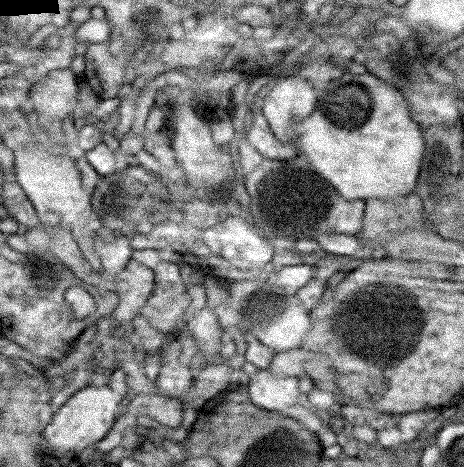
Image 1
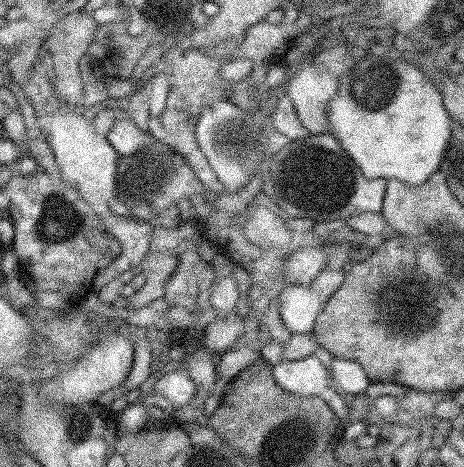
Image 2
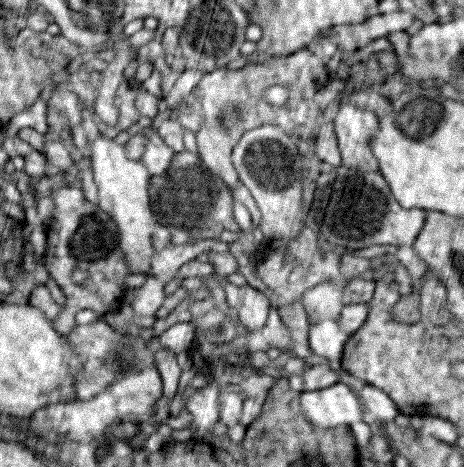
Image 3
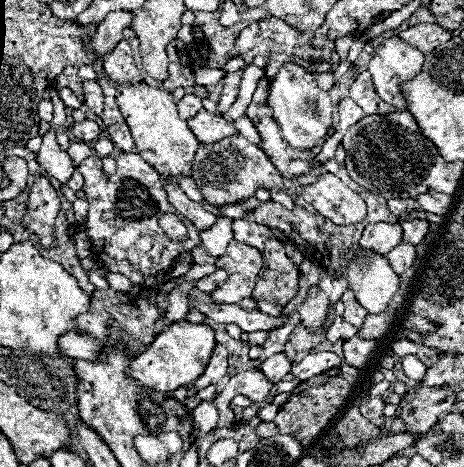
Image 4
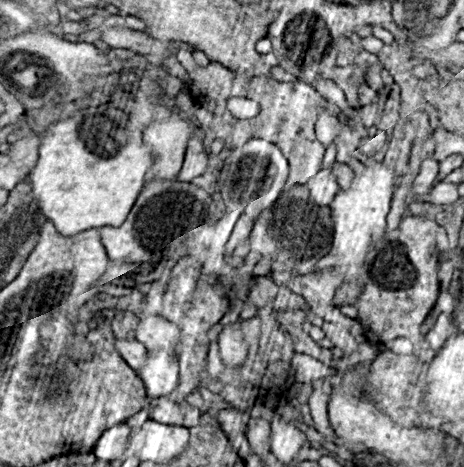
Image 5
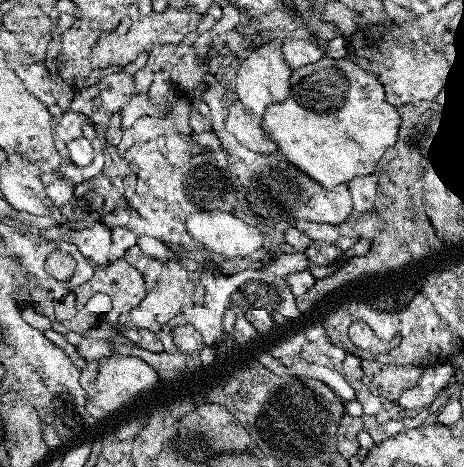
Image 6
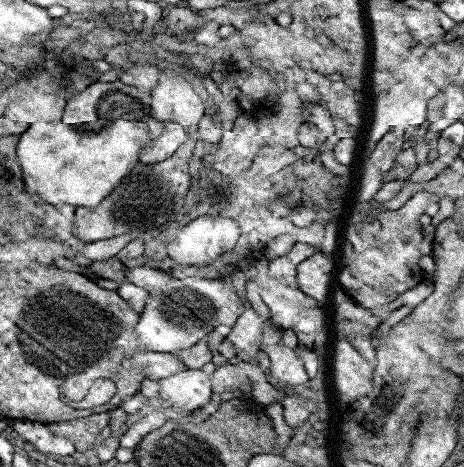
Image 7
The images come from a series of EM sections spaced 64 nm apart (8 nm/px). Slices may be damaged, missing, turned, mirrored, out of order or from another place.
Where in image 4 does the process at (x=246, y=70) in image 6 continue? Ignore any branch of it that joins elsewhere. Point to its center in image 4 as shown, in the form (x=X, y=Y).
(x=398, y=62)

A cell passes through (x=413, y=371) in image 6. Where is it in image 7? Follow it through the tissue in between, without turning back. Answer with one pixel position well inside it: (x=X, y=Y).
(x=81, y=431)

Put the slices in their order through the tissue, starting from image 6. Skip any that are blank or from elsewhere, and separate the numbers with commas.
6, 7, 1, 4, 2, 5, 3

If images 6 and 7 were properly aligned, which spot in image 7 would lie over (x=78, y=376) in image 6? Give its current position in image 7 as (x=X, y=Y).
(x=378, y=356)

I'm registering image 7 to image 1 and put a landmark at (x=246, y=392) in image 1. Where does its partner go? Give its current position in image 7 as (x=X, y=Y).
(x=214, y=392)

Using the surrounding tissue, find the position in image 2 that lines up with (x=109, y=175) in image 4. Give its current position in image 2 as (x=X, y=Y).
(x=33, y=195)

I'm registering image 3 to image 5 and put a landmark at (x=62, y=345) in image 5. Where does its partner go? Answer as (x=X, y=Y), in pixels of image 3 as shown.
(x=425, y=305)

